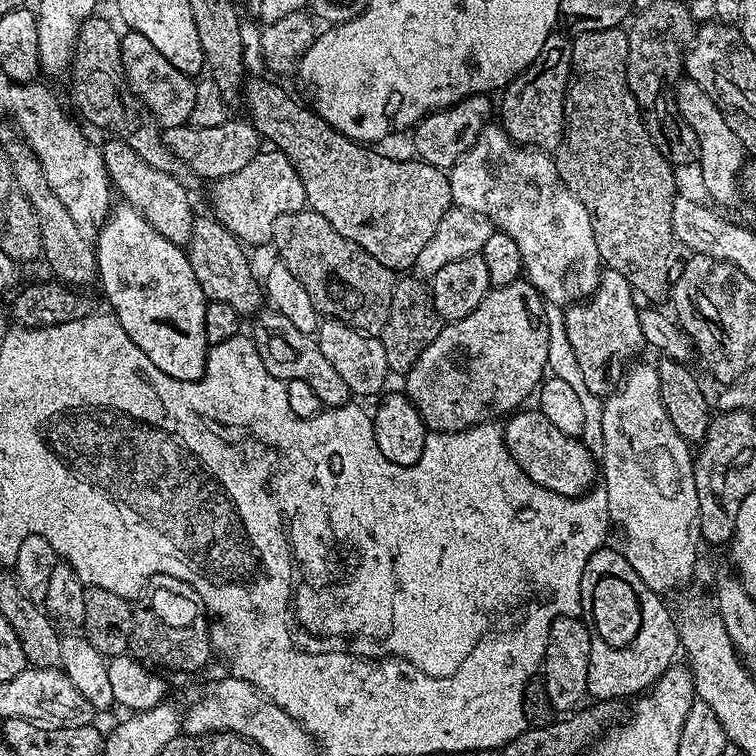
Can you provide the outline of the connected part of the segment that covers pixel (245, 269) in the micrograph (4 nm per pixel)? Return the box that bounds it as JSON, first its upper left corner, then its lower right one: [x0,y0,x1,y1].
[186,215,262,318]

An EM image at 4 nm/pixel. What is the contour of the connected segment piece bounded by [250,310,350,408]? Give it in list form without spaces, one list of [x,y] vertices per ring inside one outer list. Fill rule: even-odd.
[[[275,310],[261,311],[255,320],[256,325],[250,329],[250,335],[262,358],[262,366],[266,366],[266,370],[270,370],[274,378],[285,382],[297,380],[298,383],[305,384],[321,400],[321,405],[329,408],[349,403],[350,393],[346,382],[342,382],[338,370],[334,370],[334,366],[326,362],[326,354],[322,354],[319,344],[309,333],[298,330],[298,326],[290,322],[290,318]]]

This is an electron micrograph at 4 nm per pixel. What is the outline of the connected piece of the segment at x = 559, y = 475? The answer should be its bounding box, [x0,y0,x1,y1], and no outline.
[503,410,598,498]

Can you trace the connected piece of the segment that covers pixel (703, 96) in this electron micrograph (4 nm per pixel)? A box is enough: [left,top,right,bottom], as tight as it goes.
[674,79,746,204]

